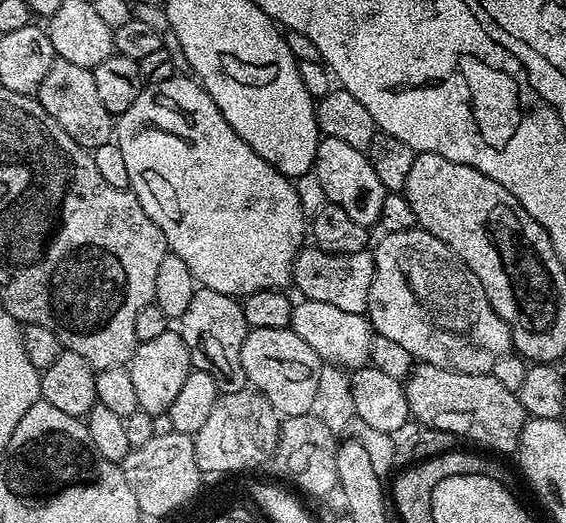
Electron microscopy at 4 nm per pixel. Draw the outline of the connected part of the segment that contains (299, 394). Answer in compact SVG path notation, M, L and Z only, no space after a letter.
M287 327L249 330L242 345L240 364L242 369L246 369L249 384L261 391L281 416L307 415L311 412L322 362L318 353L298 333Z

